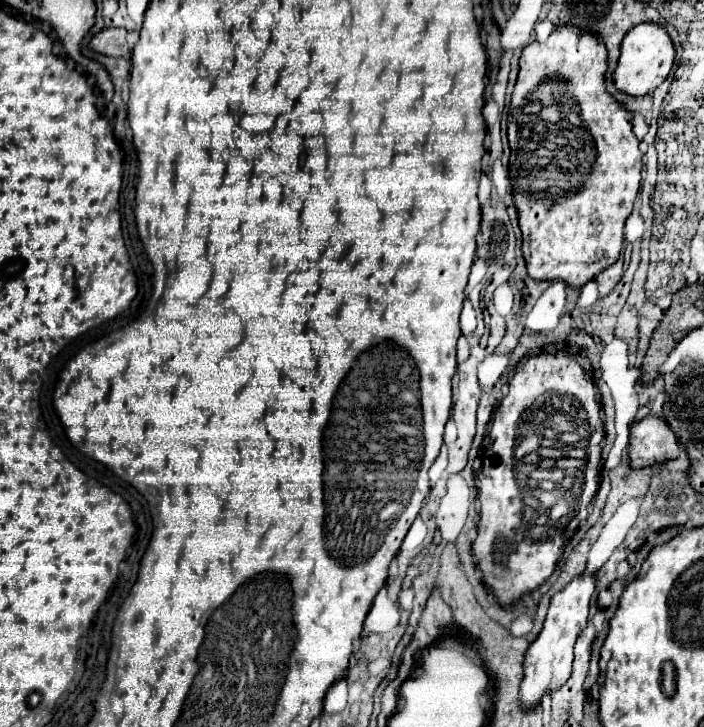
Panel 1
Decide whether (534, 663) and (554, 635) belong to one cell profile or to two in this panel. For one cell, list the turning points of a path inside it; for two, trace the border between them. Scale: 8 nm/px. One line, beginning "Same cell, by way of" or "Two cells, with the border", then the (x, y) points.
Same cell, by way of (541, 648)

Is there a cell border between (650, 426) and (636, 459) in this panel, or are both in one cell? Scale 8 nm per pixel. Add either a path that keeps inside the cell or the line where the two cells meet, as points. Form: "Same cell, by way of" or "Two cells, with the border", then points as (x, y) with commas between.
Same cell, by way of (649, 453), (635, 455)

